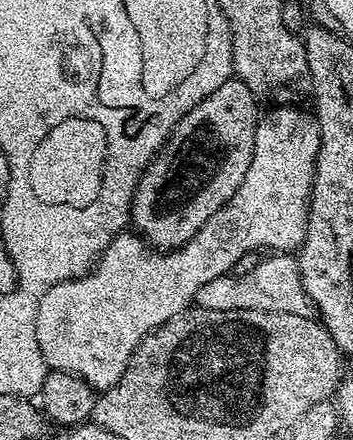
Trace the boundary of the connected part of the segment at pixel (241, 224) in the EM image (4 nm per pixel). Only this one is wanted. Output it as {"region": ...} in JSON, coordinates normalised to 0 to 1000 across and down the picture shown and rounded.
{"region":[[[773,241],[765,248],[754,264],[748,257],[731,270],[728,293],[722,295],[722,341],[711,359],[711,377],[700,377],[700,395],[688,405],[677,432],[666,432],[660,448],[586,502],[575,514],[575,523],[564,523],[564,532],[552,532],[552,541],[533,545],[516,564],[467,570],[425,559],[385,525],[334,525],[314,552],[297,561],[297,570],[286,575],[286,589],[263,602],[249,623],[224,627],[212,636],[181,636],[178,643],[159,645],[153,655],[133,659],[133,668],[122,668],[122,677],[105,698],[105,775],[110,777],[110,795],[127,816],[130,839],[153,845],[210,845],[215,855],[238,859],[269,886],[314,882],[348,859],[348,845],[360,841],[363,818],[394,786],[399,773],[422,755],[433,755],[450,741],[462,741],[476,727],[496,723],[504,714],[521,709],[527,700],[538,698],[555,684],[547,680],[567,668],[569,655],[586,652],[592,643],[595,652],[606,641],[646,630],[657,607],[666,605],[666,595],[674,595],[677,586],[688,584],[688,580],[703,573],[737,575],[748,568],[745,564],[762,564],[751,568],[771,568],[785,577],[819,577],[833,568],[850,566],[853,552],[864,545],[864,516],[875,502],[875,443],[887,436],[887,398],[898,375],[909,307],[904,305],[895,261],[884,252],[861,255],[861,243],[853,241]]]}

